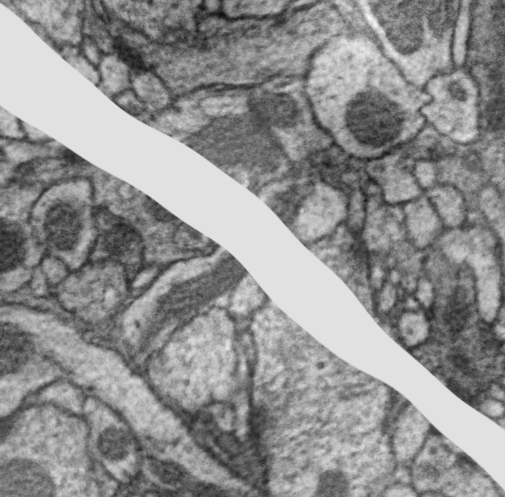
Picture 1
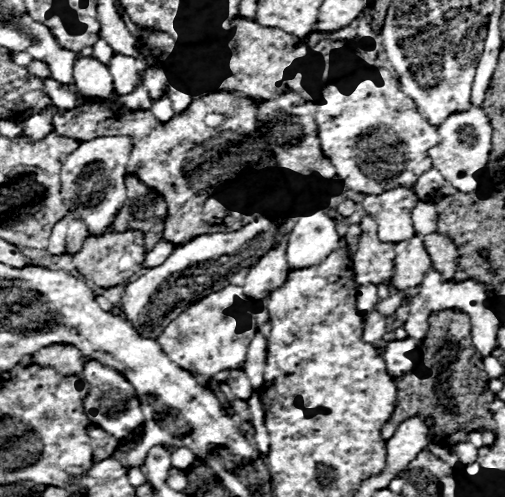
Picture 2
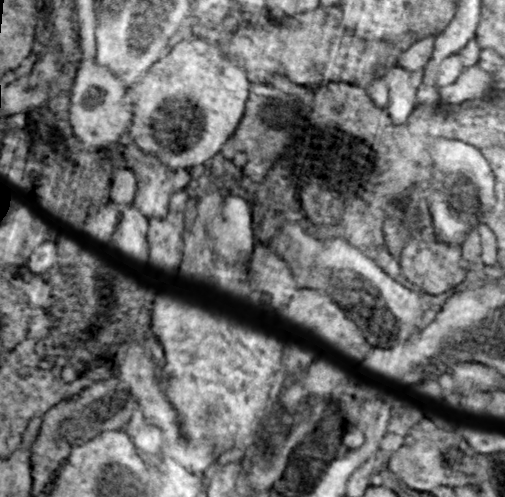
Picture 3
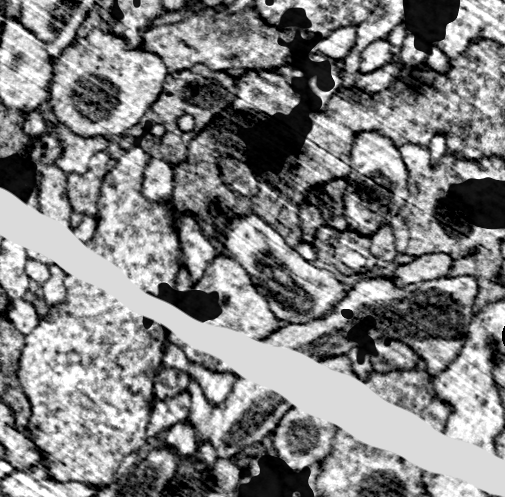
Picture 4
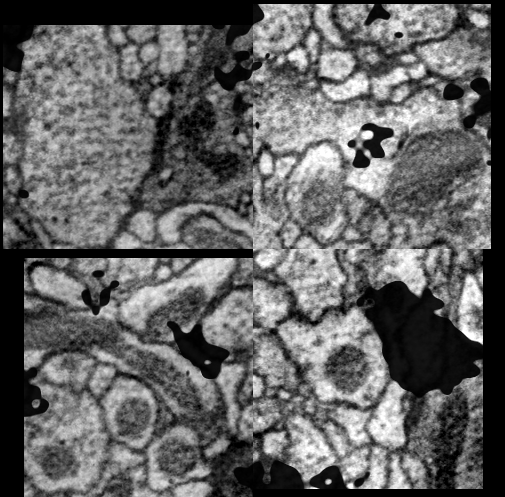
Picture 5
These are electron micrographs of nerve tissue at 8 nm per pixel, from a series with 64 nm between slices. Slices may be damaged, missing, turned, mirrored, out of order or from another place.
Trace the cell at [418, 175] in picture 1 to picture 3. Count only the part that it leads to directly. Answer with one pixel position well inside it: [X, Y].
[123, 183]

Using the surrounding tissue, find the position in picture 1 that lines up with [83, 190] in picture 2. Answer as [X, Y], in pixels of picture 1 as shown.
[53, 234]

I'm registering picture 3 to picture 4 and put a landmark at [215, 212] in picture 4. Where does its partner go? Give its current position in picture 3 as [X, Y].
[296, 249]

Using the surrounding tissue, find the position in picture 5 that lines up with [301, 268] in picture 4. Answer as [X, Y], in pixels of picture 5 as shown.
[169, 285]

